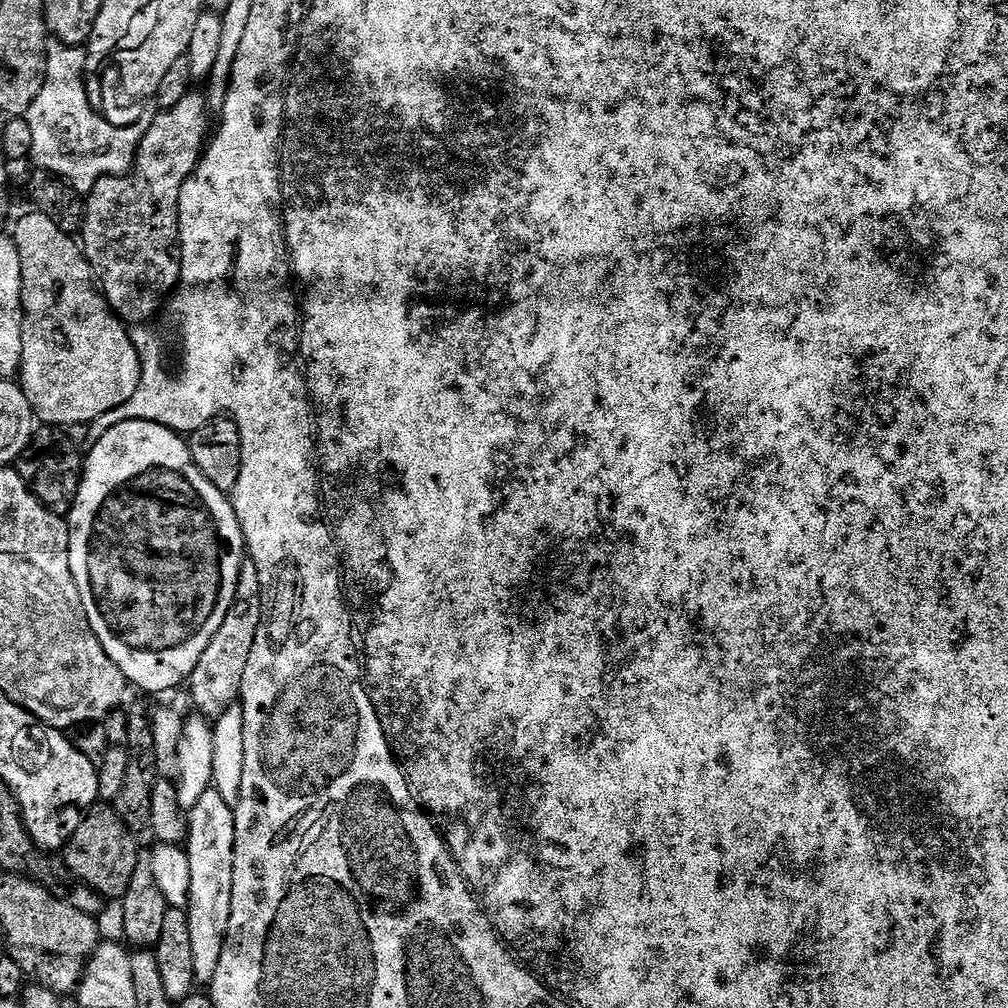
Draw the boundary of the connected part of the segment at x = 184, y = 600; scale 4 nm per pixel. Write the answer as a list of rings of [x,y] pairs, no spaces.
[[[152,421],[113,423],[102,440],[87,453],[78,498],[71,512],[67,513],[66,523],[70,538],[70,574],[74,574],[78,594],[82,594],[82,606],[86,606],[86,618],[90,618],[90,626],[98,642],[102,642],[102,650],[106,650],[110,662],[118,666],[129,685],[137,684],[144,692],[168,692],[171,688],[178,687],[183,680],[185,683],[198,666],[198,658],[202,658],[206,646],[210,646],[210,638],[218,634],[218,626],[222,626],[234,602],[238,574],[246,559],[244,535],[236,511],[232,508],[231,499],[225,493],[219,492],[197,470],[196,465],[192,463],[189,441],[181,433]]]

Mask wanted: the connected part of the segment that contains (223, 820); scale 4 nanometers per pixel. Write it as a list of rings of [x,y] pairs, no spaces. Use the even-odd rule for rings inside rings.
[[[214,790],[202,794],[198,804],[190,811],[188,819],[188,837],[186,851],[190,858],[190,898],[188,899],[188,921],[190,922],[190,942],[194,949],[194,974],[197,985],[211,985],[214,974],[218,974],[218,962],[222,958],[224,939],[228,933],[230,922],[230,902],[234,886],[234,830],[236,829],[236,813],[233,805],[222,798]]]

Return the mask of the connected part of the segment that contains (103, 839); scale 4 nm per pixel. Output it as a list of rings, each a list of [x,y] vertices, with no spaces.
[[[97,802],[81,816],[84,817],[81,818],[80,825],[73,832],[71,829],[70,835],[67,837],[66,847],[62,852],[64,865],[79,880],[86,882],[86,886],[98,890],[100,896],[107,898],[109,901],[119,901],[124,897],[126,890],[130,886],[130,878],[134,878],[138,854],[141,851],[138,845],[136,845],[137,837],[124,825],[122,818],[118,818],[115,807],[111,803]]]

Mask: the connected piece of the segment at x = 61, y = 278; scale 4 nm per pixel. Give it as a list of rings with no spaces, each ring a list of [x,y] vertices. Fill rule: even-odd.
[[[29,211],[29,216],[24,216],[16,224],[14,239],[18,246],[18,258],[22,258],[22,302],[24,303],[24,329],[22,330],[22,362],[18,373],[18,383],[23,388],[26,398],[30,402],[32,411],[39,423],[44,426],[69,426],[68,424],[82,424],[88,426],[93,421],[99,421],[107,417],[116,407],[122,406],[124,402],[129,402],[134,392],[138,389],[140,380],[140,360],[138,350],[131,342],[128,328],[125,321],[113,312],[112,307],[104,298],[104,293],[100,291],[94,273],[87,260],[84,258],[81,245],[76,244],[71,235],[58,226],[50,218],[46,218],[41,212]]]

